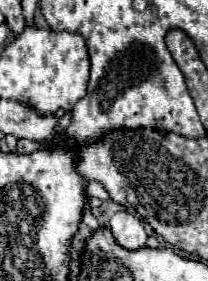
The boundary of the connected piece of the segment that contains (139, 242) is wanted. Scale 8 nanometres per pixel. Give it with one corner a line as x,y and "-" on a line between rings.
117,211
111,221
109,227
117,239
117,243
125,249
141,249
147,241
147,231
141,219
133,217
131,211

